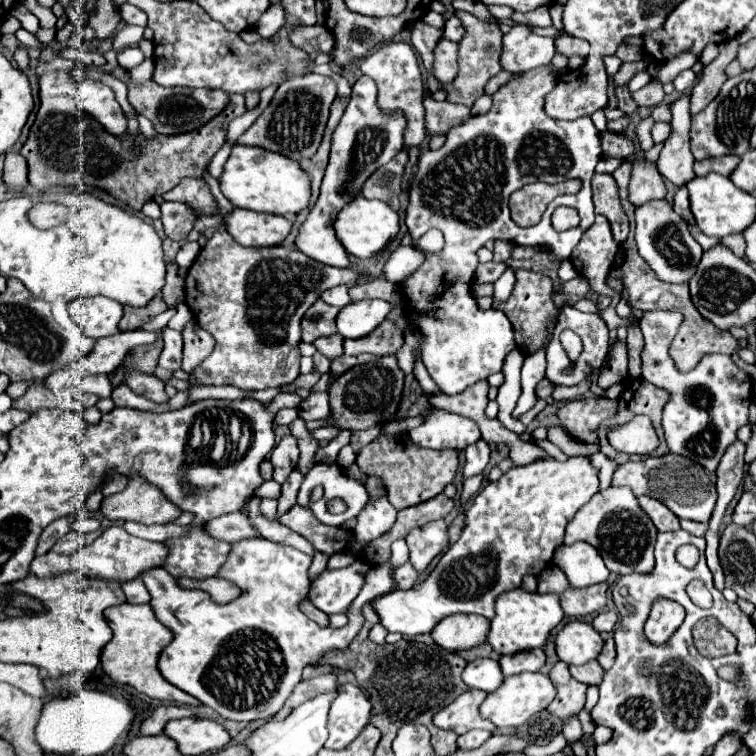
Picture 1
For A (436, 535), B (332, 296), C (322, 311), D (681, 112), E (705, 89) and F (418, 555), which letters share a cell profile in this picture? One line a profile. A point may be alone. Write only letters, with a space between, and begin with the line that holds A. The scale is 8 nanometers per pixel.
A F
B
C
D
E

